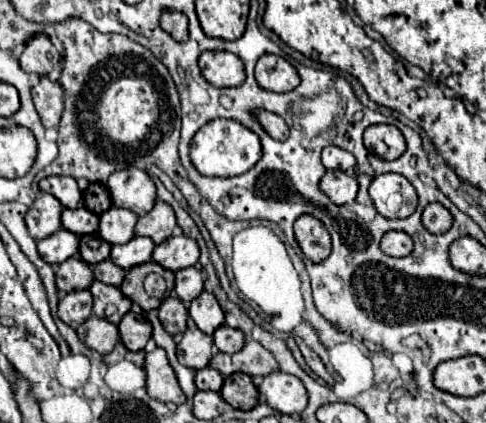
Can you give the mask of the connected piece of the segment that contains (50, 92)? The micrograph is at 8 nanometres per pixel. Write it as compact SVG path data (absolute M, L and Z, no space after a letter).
M41 78L37 86L31 90L35 110L43 122L45 128L57 128L61 114L63 114L63 98L65 92L59 82L51 82L47 78Z

